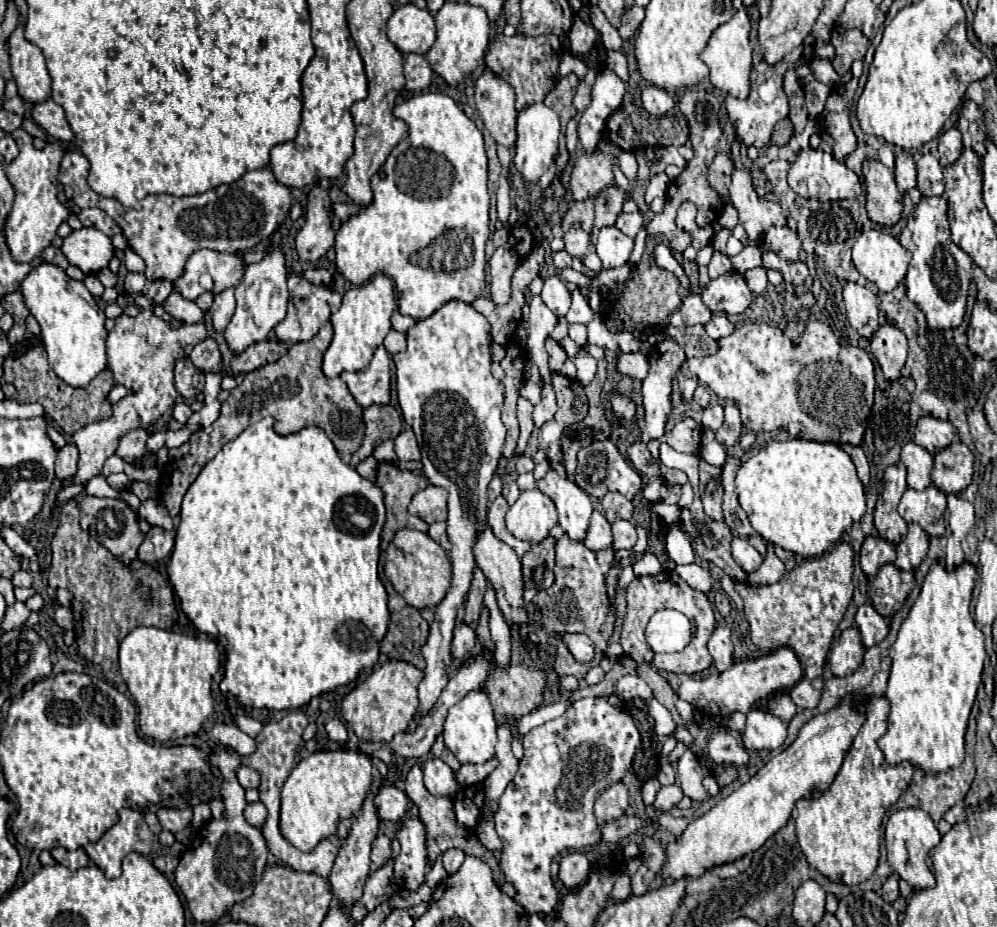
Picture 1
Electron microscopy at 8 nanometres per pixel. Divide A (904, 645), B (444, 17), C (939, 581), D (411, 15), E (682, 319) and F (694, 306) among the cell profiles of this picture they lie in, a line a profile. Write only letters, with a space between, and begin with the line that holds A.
A C
B
D
E F

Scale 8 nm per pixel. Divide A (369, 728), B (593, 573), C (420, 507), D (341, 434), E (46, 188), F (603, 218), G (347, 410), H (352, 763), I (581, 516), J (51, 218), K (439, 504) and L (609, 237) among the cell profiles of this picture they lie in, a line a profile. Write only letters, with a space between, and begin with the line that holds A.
A
B
C K
D G
E J
F
H
I
L

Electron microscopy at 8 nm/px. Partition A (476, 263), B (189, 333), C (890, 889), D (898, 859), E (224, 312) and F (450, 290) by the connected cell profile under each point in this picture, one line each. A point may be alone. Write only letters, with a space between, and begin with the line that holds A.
A F
B
C
D
E

